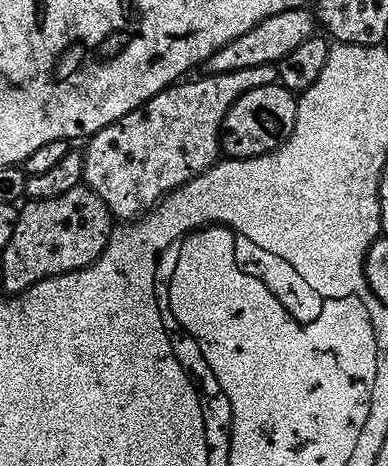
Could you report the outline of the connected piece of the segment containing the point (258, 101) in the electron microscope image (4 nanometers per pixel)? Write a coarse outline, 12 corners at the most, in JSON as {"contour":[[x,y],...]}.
{"contour":[[256,86],[223,121],[231,158],[274,154],[295,135],[296,93]]}

